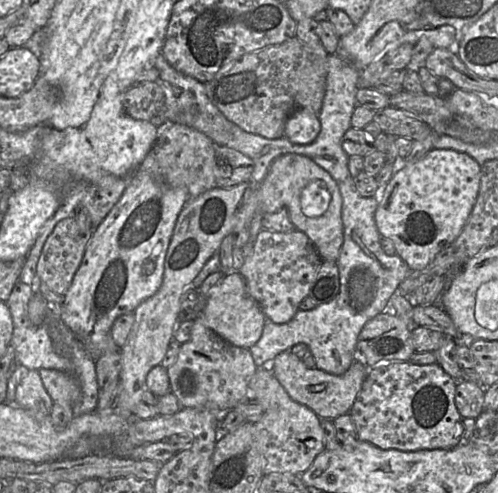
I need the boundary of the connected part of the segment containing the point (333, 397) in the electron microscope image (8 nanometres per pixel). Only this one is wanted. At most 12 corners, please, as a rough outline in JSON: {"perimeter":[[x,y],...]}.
{"perimeter":[[290,350],[269,366],[294,401],[330,420],[350,412],[369,370],[308,368]]}

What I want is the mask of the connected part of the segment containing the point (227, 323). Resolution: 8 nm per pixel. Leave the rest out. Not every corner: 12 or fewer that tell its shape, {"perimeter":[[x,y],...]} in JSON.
{"perimeter":[[238,270],[209,291],[200,315],[226,342],[258,342],[263,311]]}

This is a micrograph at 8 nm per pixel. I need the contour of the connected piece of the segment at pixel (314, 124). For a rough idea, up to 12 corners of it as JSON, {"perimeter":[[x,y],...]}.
{"perimeter":[[300,108],[288,117],[284,136],[307,145],[320,130],[319,114]]}

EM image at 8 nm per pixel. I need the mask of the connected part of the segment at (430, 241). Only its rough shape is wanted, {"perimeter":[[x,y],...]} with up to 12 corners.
{"perimeter":[[432,149],[395,172],[374,214],[411,270],[460,235],[481,165]]}

